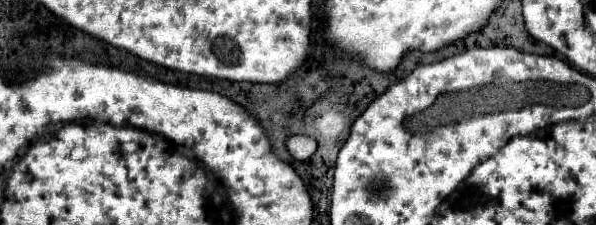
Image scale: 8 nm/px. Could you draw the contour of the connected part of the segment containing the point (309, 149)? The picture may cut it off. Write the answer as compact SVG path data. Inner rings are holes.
M289 136L287 150L295 160L309 160L317 150L317 140L311 136Z

